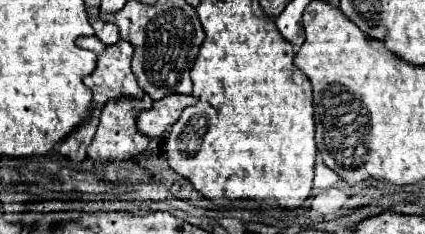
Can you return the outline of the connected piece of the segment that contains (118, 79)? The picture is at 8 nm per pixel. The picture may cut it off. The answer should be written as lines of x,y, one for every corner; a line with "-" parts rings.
119,40
113,46
105,46
105,52
97,56
97,68
89,78
85,78
85,86
93,92
97,104
107,104
111,100
135,98
143,96
143,90
137,86
131,72
133,46
125,40

